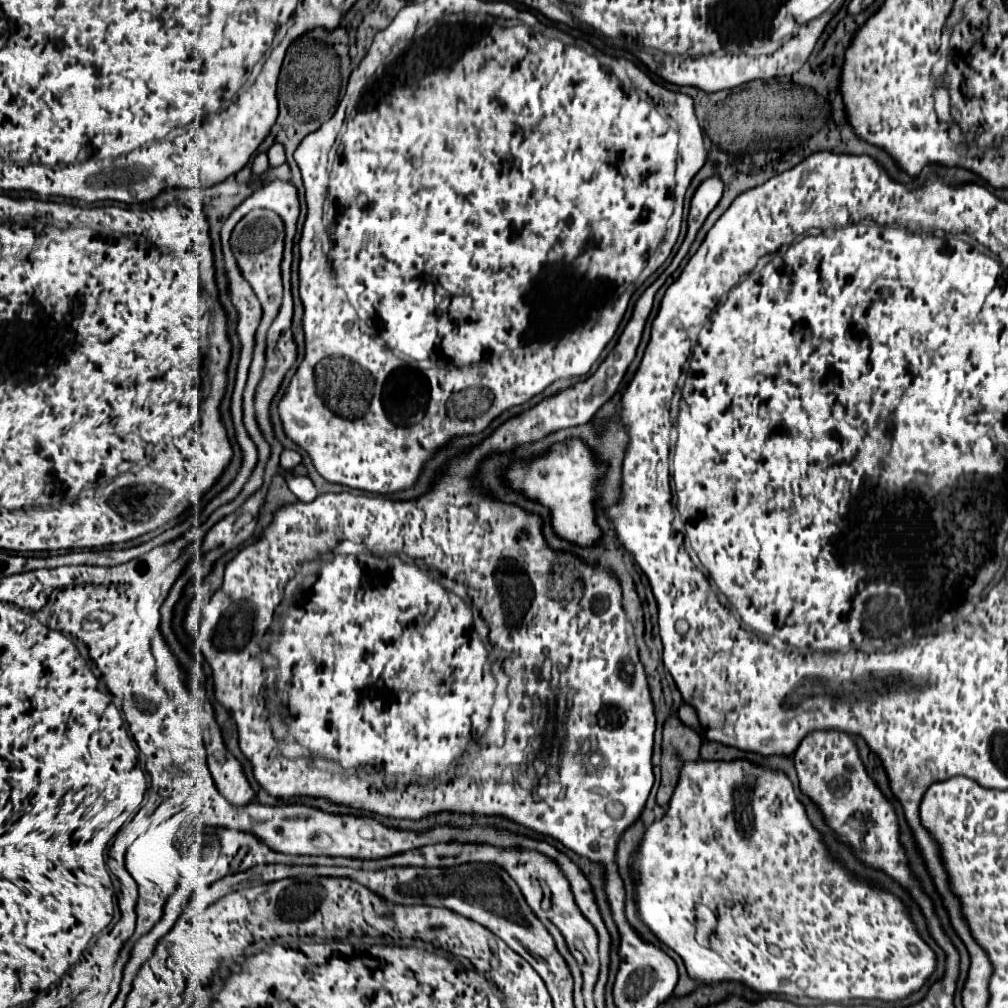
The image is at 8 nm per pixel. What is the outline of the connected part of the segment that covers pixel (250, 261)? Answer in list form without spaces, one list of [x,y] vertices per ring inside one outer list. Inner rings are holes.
[[[252,210],[234,226],[232,236],[230,236],[230,248],[236,256],[238,270],[248,280],[248,284],[252,286],[252,290],[258,296],[260,306],[262,306],[262,320],[256,330],[256,346],[252,352],[252,364],[250,364],[248,380],[246,380],[246,386],[254,386],[254,388],[258,384],[260,370],[264,364],[264,346],[262,346],[264,336],[266,336],[266,330],[272,324],[274,316],[278,314],[280,300],[282,300],[282,278],[280,278],[282,246],[284,246],[284,226],[282,226],[282,220],[270,210]],[[262,220],[264,220],[264,228],[262,228]],[[262,230],[264,230],[264,236],[262,236]]]

